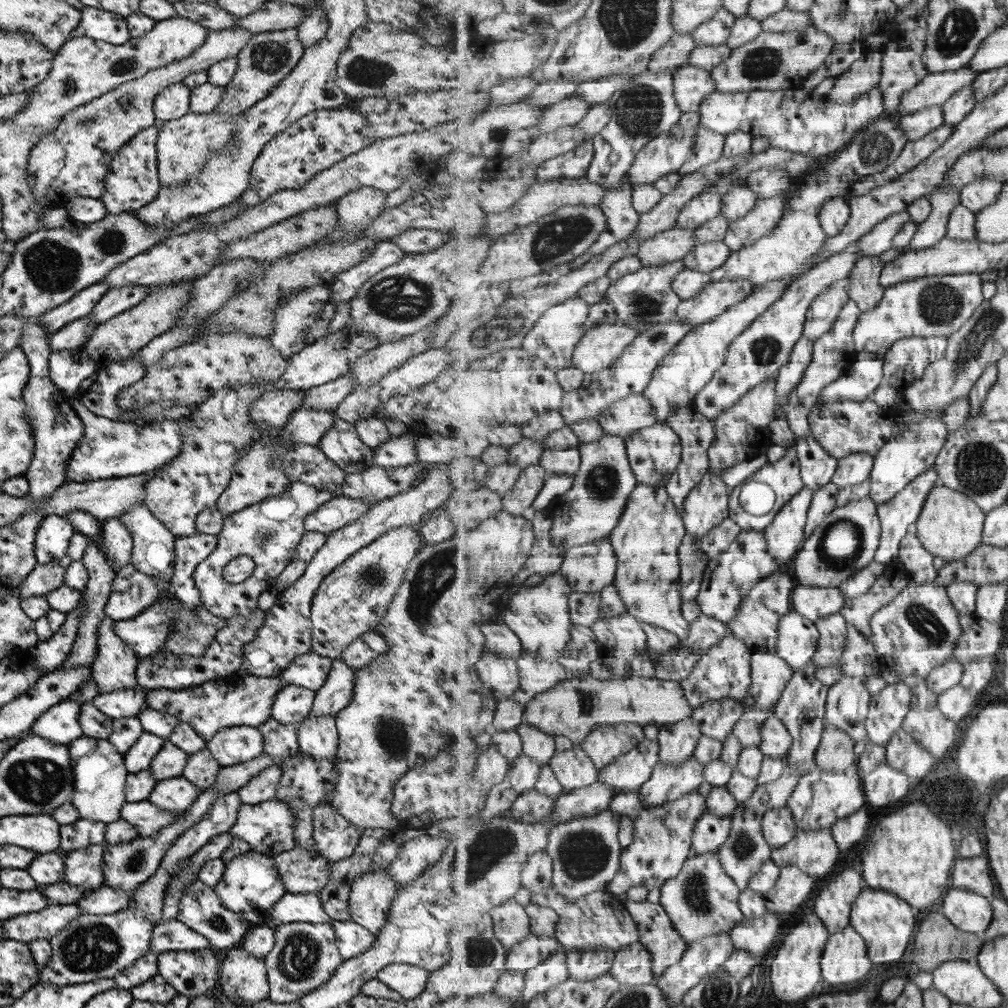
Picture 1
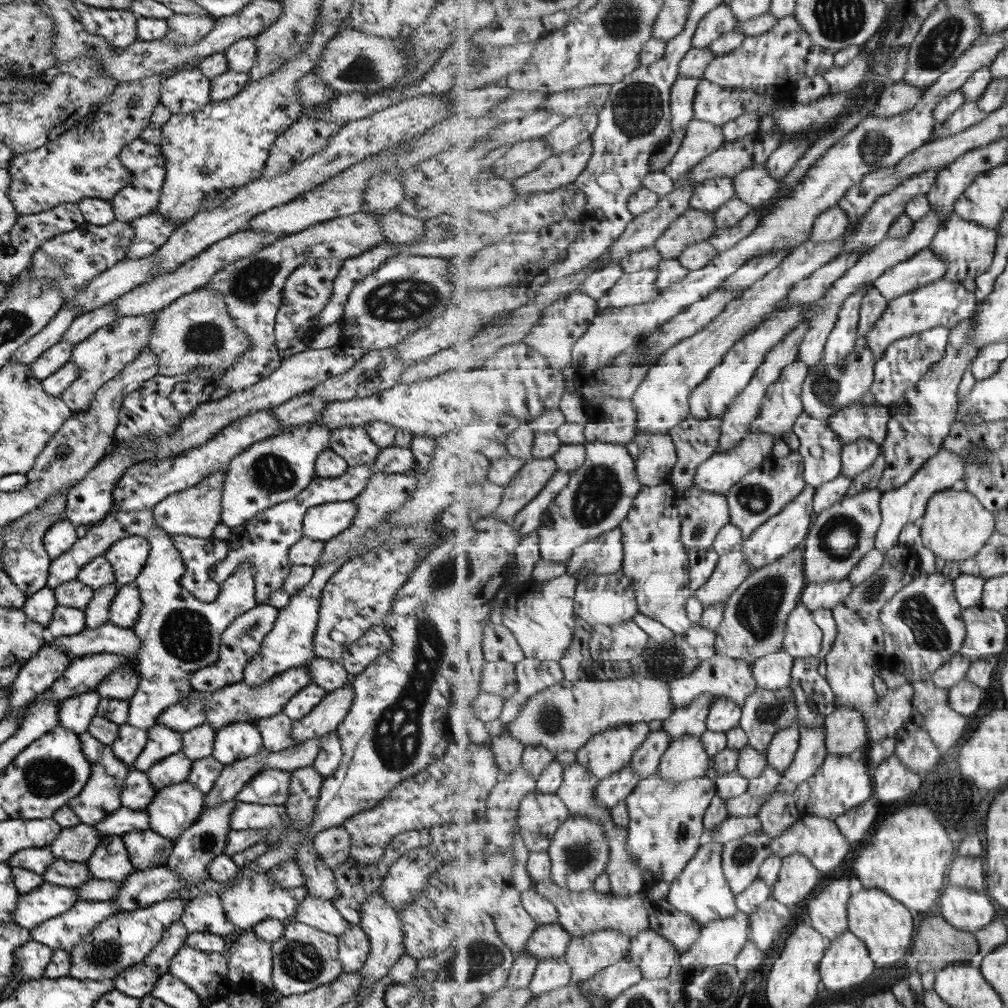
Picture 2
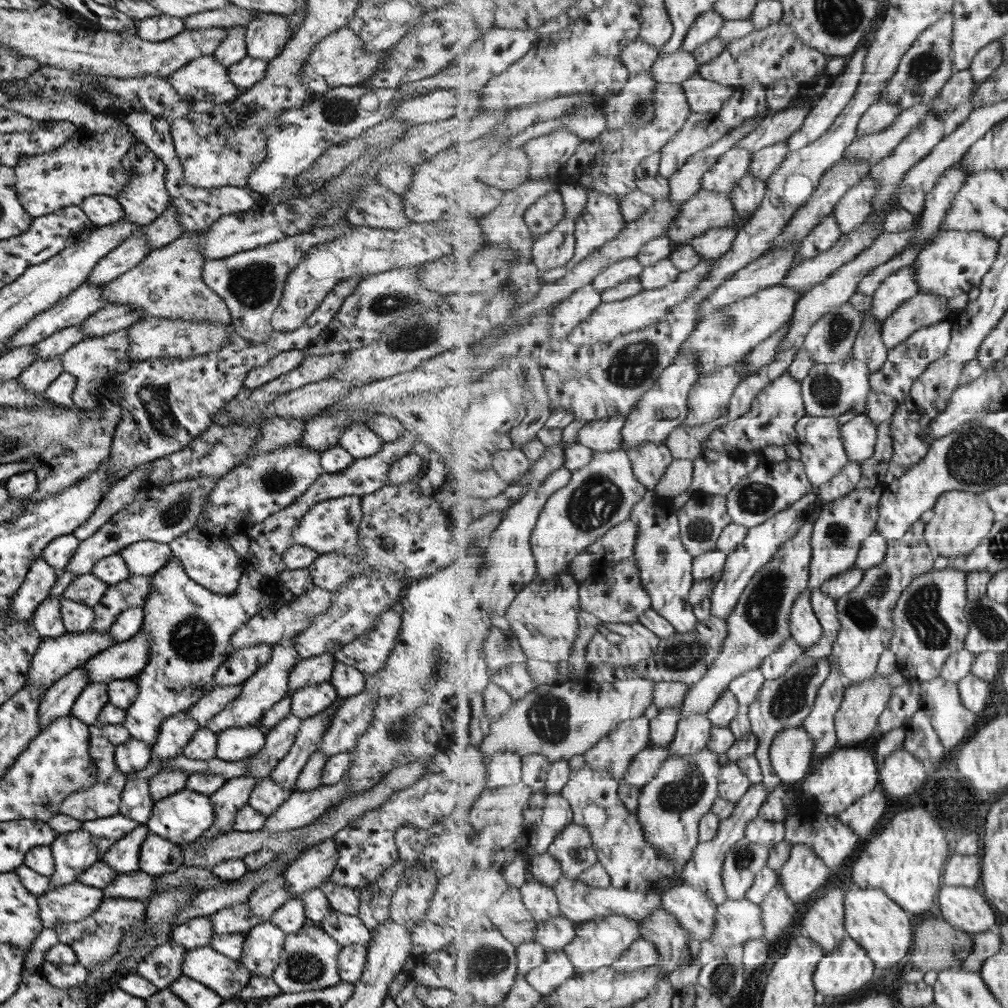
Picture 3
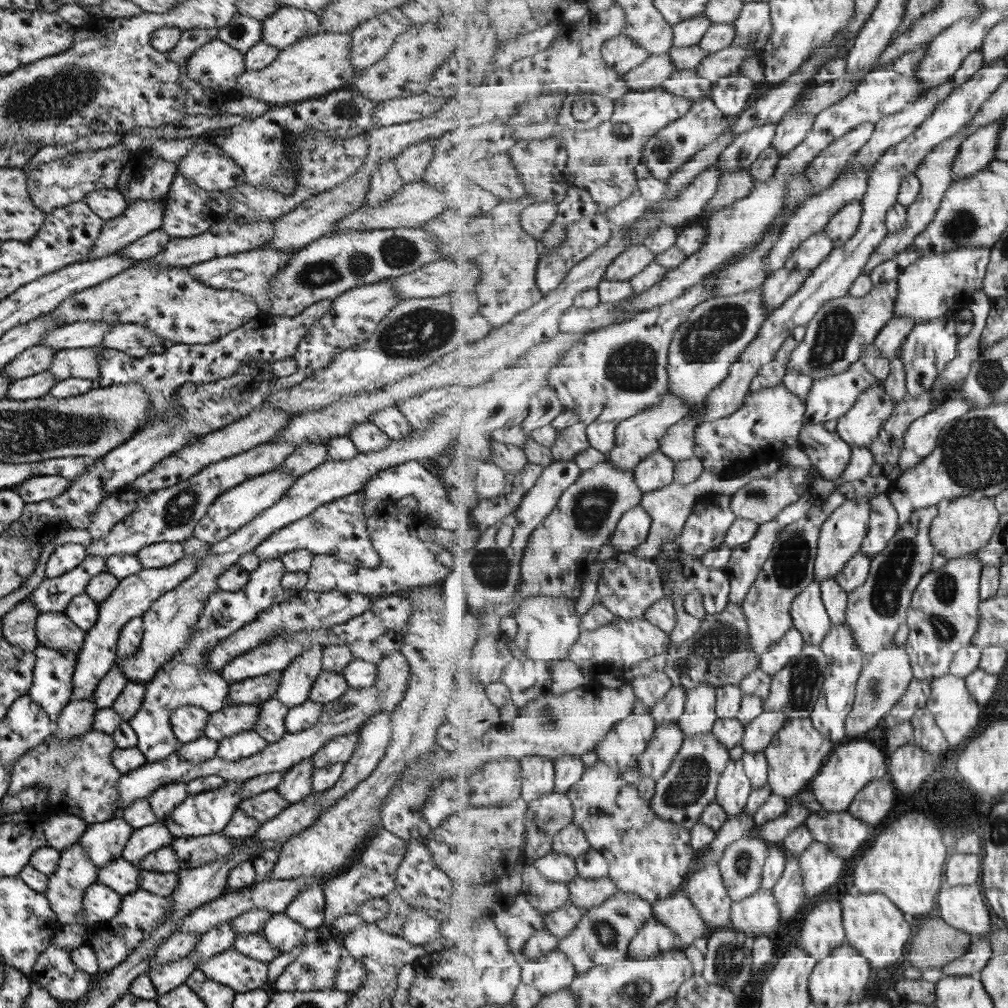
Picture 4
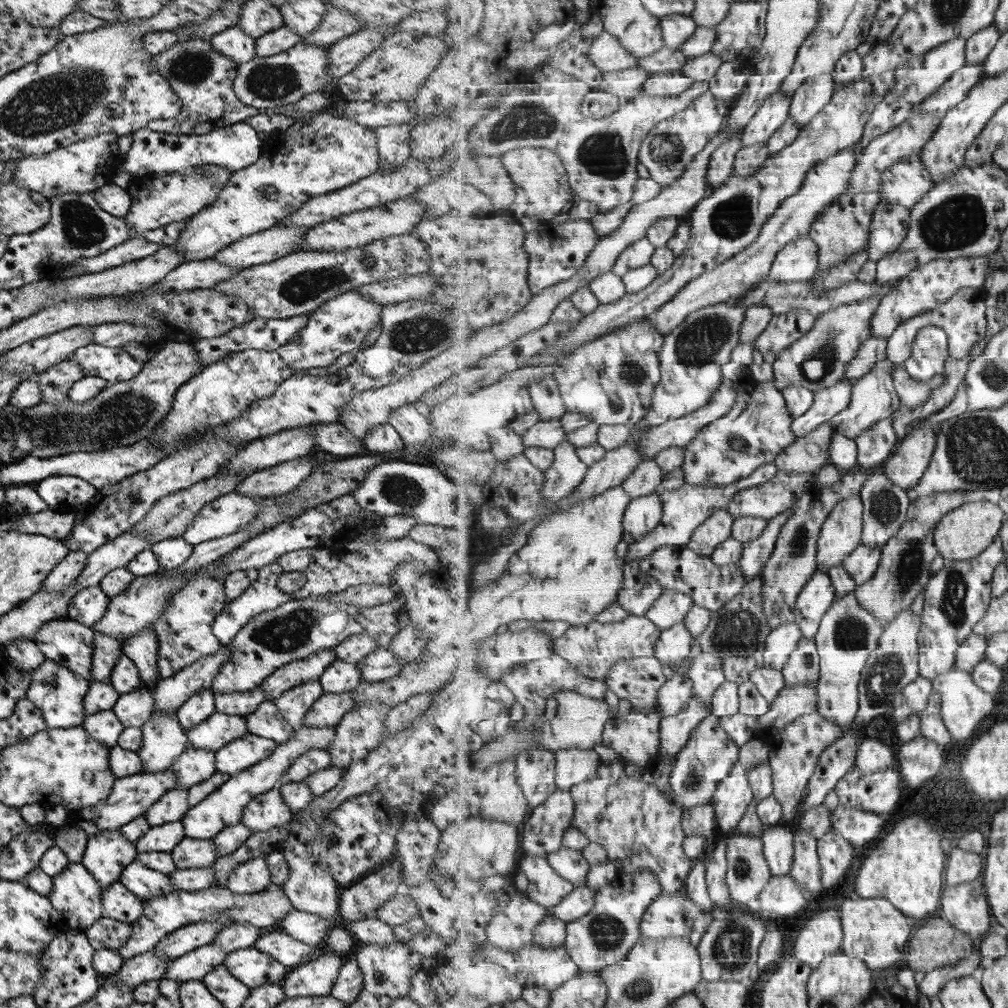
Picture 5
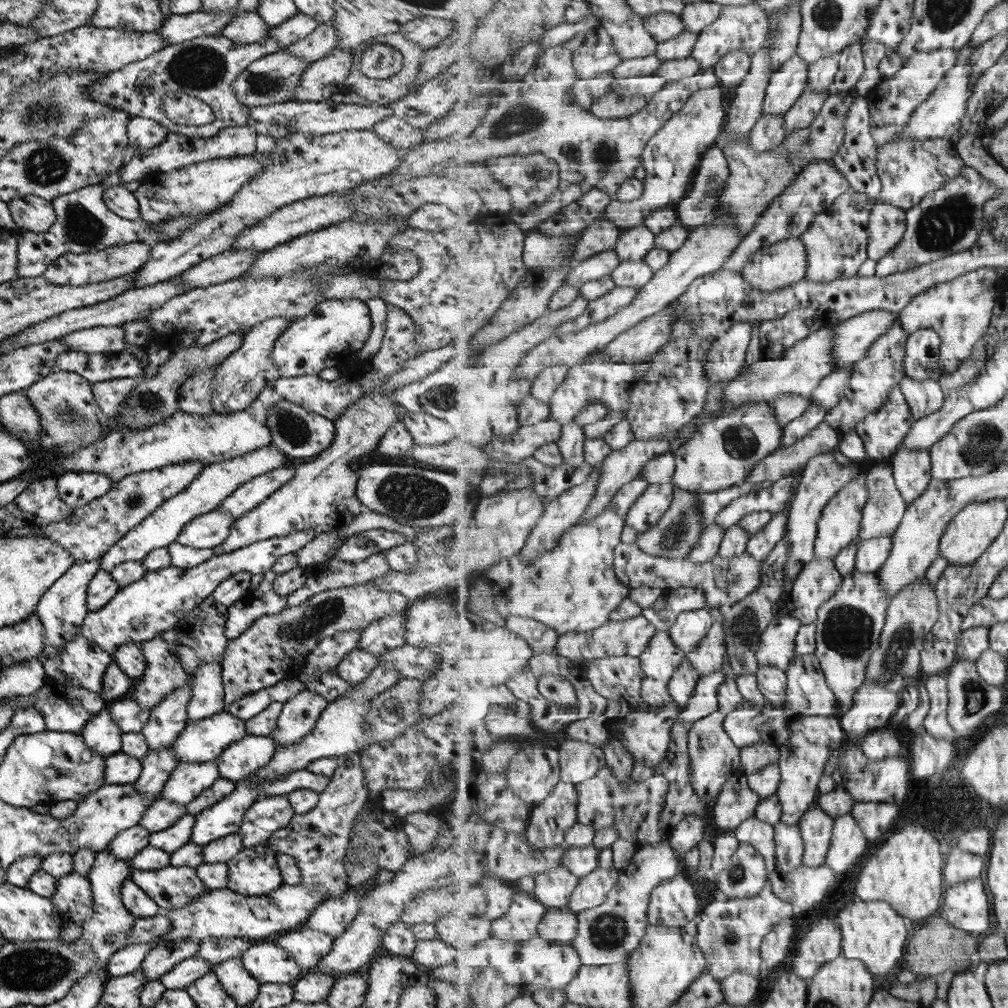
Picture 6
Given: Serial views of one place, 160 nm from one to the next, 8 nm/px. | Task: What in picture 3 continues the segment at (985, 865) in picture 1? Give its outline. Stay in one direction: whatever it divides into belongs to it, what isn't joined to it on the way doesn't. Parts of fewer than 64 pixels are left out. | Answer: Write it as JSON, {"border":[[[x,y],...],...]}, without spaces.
{"border":[[[955,854],[950,857],[945,869],[945,884],[949,886],[977,887],[981,880],[983,860],[977,855]]]}

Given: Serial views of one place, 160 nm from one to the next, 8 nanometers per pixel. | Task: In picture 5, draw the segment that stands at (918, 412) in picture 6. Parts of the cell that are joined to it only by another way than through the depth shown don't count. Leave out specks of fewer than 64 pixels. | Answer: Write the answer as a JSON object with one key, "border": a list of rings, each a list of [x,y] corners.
{"border":[[[900,368],[892,372],[896,389],[903,407],[916,409],[924,405],[932,396],[932,390],[941,386],[948,378],[947,372],[933,377],[929,382],[919,382]]]}

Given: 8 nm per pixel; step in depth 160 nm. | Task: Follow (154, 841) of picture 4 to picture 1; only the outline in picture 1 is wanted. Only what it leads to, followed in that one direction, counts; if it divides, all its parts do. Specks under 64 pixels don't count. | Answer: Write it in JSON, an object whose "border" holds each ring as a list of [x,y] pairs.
{"border":[[[89,845],[69,852],[59,852],[62,857],[62,882],[84,890],[101,886],[102,848],[101,845]]]}

